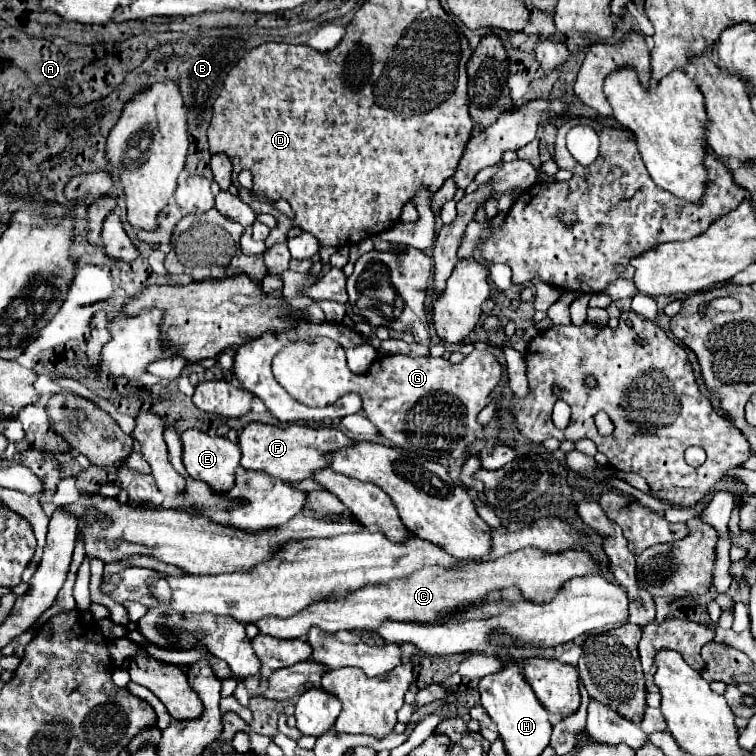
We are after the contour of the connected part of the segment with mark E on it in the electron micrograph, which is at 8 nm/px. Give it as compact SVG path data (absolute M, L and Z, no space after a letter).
M187 430L181 434L183 440L183 466L195 480L205 482L215 492L227 492L235 484L235 468L239 466L239 446L221 436L209 436L201 430Z

